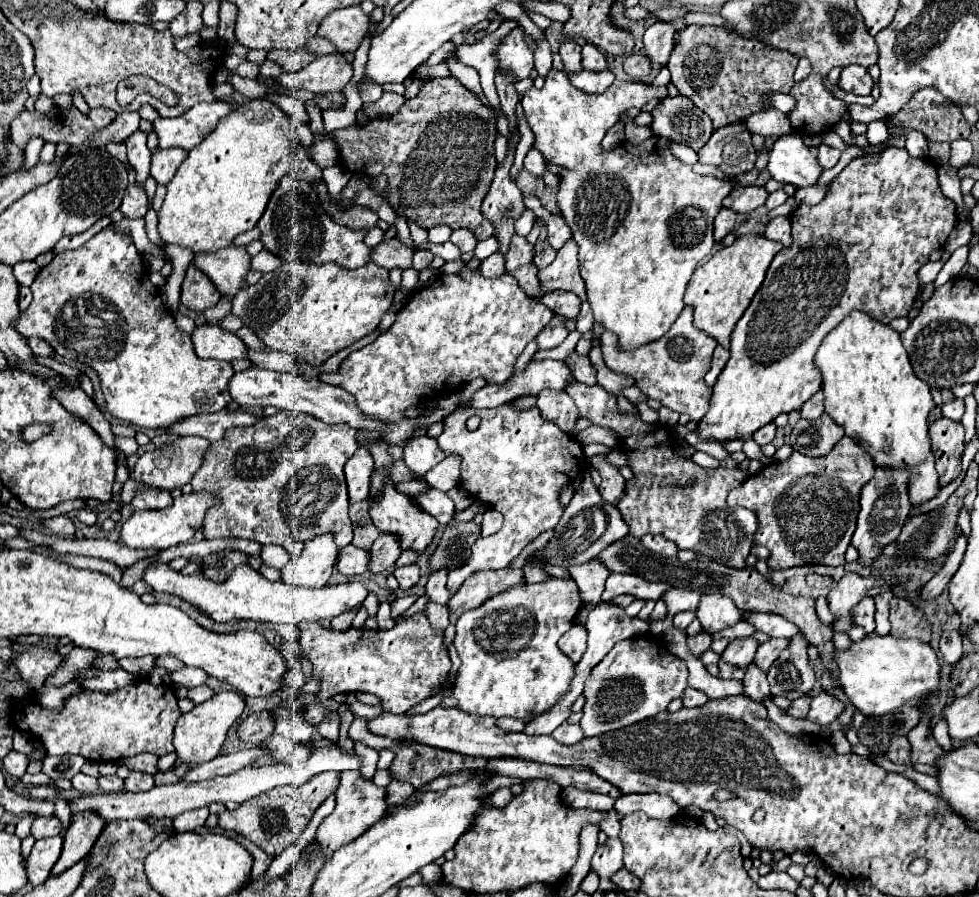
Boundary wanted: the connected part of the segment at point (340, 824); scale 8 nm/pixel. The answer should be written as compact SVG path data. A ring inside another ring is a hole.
M343 771L341 783L337 789L337 805L329 817L317 829L315 841L323 847L325 855L331 855L341 845L353 841L361 833L365 833L371 825L375 825L387 811L387 789L377 787L371 779L365 779L359 771Z

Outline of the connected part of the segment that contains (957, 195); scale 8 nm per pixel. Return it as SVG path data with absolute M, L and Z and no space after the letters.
M941 165L939 167L939 181L941 181L943 195L953 199L957 203L957 207L963 209L963 195L961 195L961 189L959 189L957 169L953 169L951 165Z

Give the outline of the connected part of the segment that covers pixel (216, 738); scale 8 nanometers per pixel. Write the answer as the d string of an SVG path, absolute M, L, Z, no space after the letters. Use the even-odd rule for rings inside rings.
M223 691L211 697L209 701L205 701L203 707L195 707L193 711L189 711L187 717L181 717L175 725L175 741L173 741L179 761L185 763L187 767L197 767L201 763L215 759L227 739L227 731L241 717L243 709L245 709L245 701L239 693Z

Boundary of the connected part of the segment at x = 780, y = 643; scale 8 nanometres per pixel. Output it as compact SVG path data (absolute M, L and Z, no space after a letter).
M771 637L769 641L765 641L765 643L759 645L753 661L767 671L767 669L771 667L771 663L779 657L779 653L781 653L787 645L789 645L789 639L775 639L775 637Z

